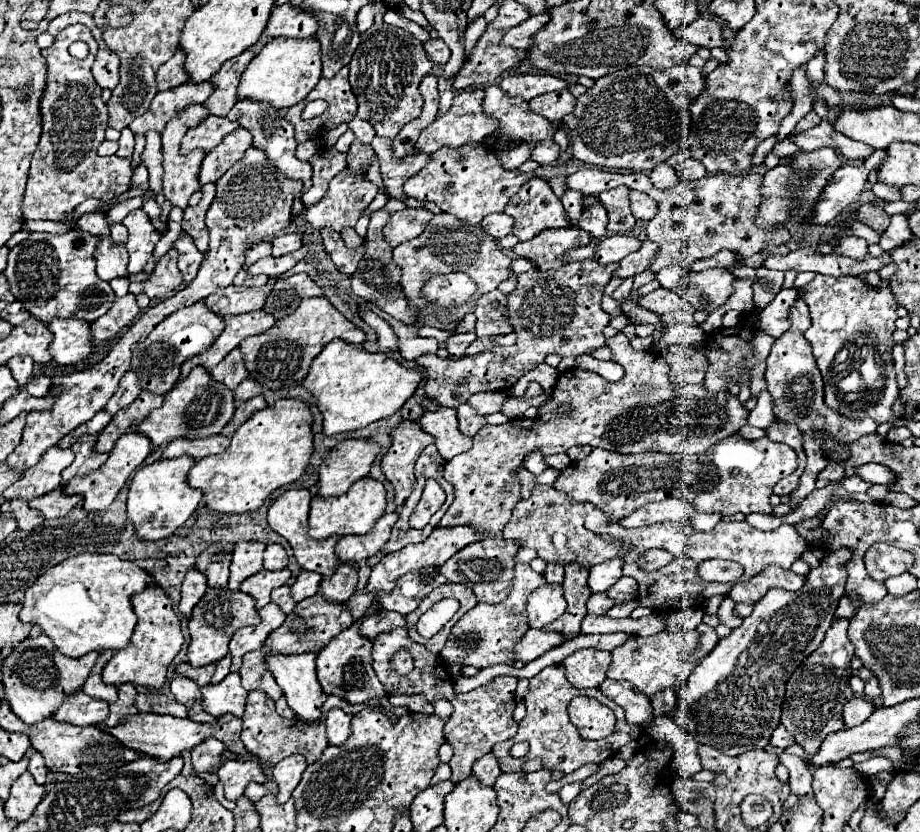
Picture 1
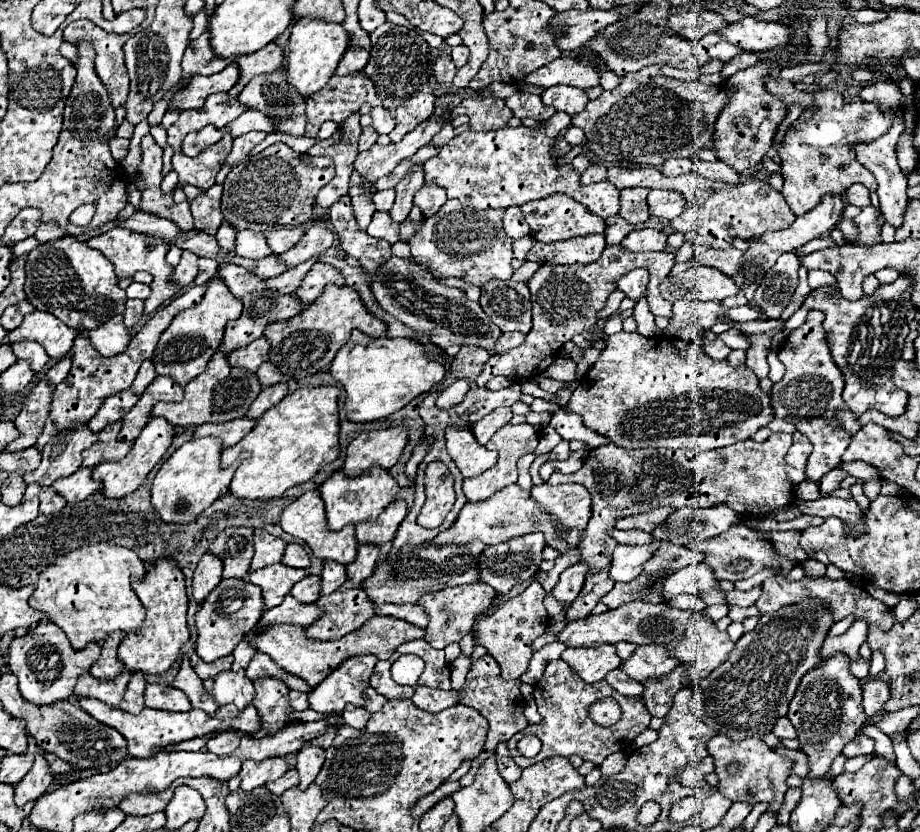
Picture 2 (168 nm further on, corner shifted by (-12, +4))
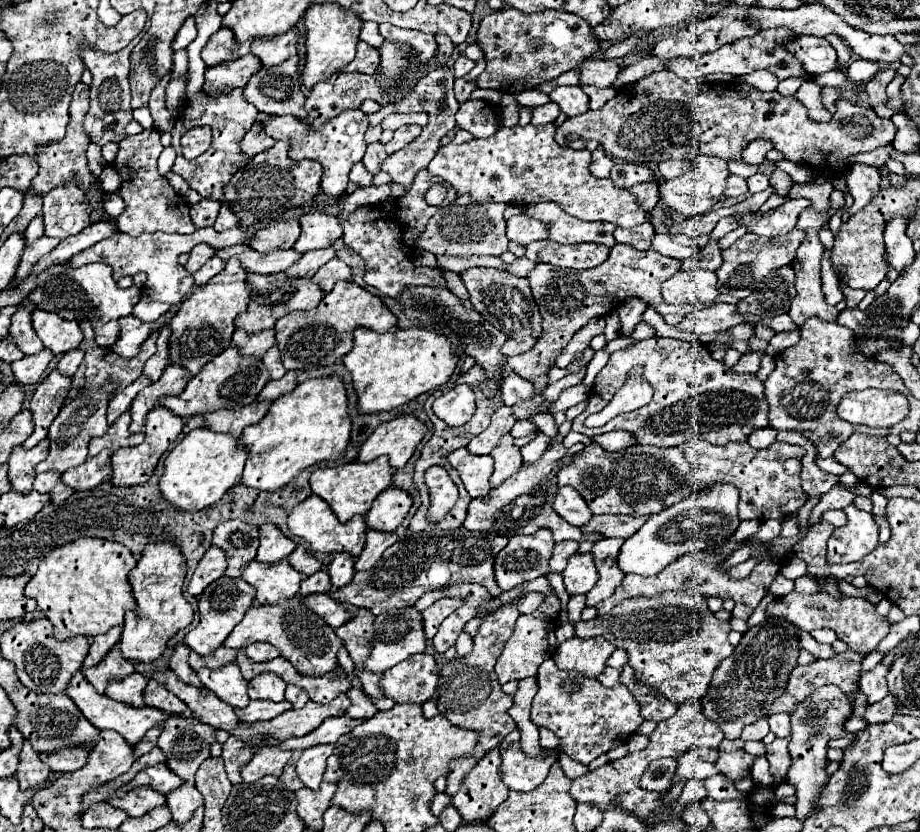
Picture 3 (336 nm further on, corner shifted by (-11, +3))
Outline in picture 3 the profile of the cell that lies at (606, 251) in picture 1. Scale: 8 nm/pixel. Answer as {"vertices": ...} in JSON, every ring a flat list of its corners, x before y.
{"vertices":[[656,235,652,239,652,249,680,261,690,259,700,251,696,241,688,235]]}

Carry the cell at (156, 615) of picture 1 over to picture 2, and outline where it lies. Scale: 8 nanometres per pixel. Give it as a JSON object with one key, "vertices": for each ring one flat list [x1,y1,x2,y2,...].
{"vertices":[[157,560,149,566,143,580,133,584,135,594,139,596,141,604,147,610,145,622,139,632,127,634,121,644,117,658,129,672,143,672,143,674,165,674,175,664,179,650,183,644,189,642,189,626,185,620,187,614,187,590,185,590,185,576,171,560]]}

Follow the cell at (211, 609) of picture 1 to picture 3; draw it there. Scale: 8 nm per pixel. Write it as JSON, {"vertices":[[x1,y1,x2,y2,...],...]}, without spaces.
{"vertices":[[222,575,212,585,208,585,208,589,204,589,204,593,200,595,200,599,198,599,200,623,196,629,190,629,186,633,184,643,188,643,188,647,200,655,210,655,224,643,224,639,230,635,230,631,236,627,236,623,242,621,244,613,252,607,254,597,256,597,256,589,252,585,242,581,240,577,232,579,232,577]]}

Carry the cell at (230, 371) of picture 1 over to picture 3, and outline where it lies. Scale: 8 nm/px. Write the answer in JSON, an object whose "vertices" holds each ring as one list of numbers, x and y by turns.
{"vertices":[[236,329,232,335,232,343,240,349,242,355,264,357,264,353,276,343,274,335,274,329,266,329,260,333,244,333,242,329]]}

